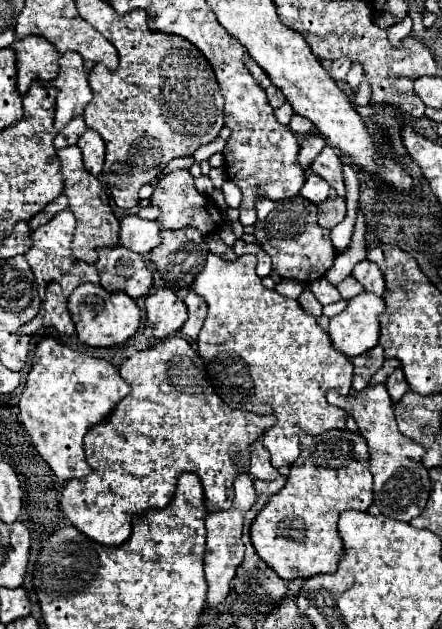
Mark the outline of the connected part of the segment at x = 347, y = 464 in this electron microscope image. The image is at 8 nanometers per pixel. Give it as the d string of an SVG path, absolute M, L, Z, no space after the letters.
M330 431L322 435L300 435L300 457L288 471L286 485L270 499L270 503L256 515L250 527L250 539L256 553L272 567L278 577L292 579L308 579L320 573L334 573L336 565L342 557L342 541L336 529L336 521L342 511L356 509L368 511L372 505L372 475L368 471L368 445L360 433L350 431Z

